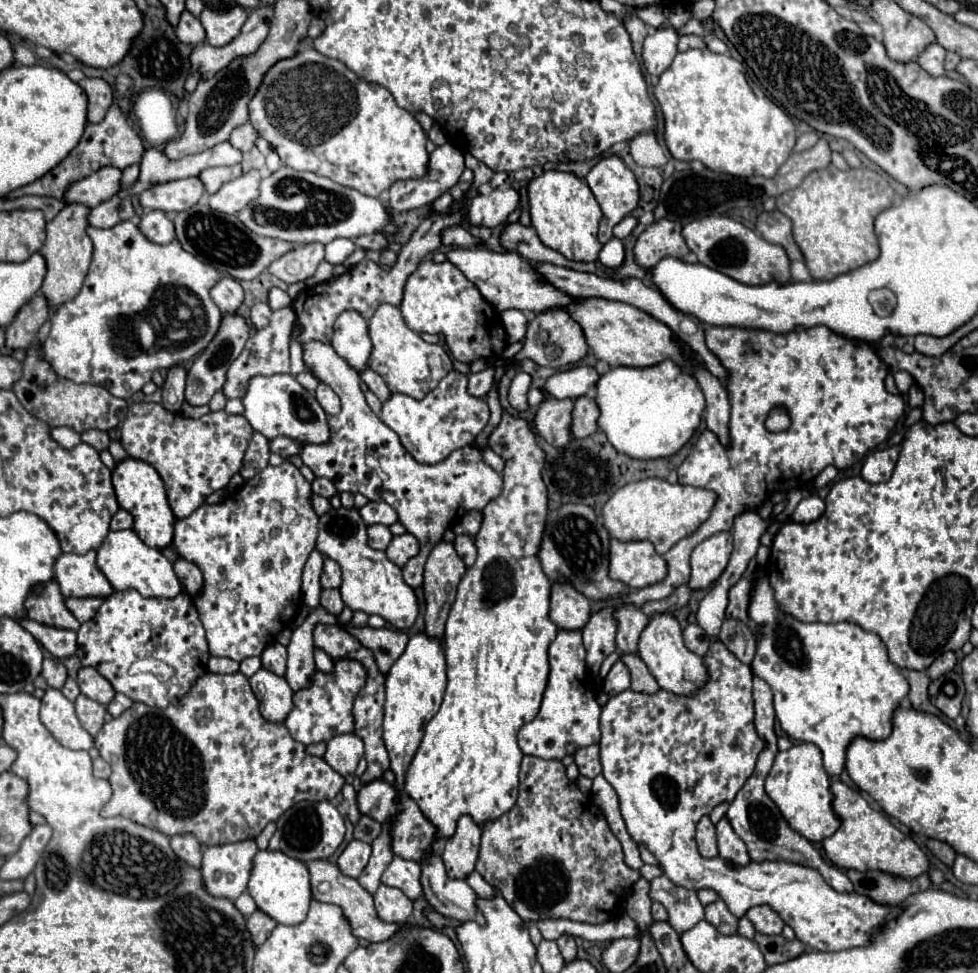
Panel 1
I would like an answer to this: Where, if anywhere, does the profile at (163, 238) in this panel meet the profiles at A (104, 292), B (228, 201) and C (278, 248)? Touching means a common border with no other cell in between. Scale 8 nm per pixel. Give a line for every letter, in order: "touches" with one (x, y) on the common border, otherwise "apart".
A: touches (148, 238)
B: apart
C: touches (174, 227)

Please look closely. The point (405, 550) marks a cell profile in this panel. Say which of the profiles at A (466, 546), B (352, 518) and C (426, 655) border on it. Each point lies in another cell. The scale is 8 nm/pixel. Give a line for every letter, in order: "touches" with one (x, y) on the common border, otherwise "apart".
A: apart
B: touches (392, 561)
C: apart

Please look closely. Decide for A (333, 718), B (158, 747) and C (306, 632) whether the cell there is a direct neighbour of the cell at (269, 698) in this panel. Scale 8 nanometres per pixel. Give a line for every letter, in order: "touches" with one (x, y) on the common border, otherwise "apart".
A: touches (290, 709)
B: touches (258, 705)
C: touches (288, 684)

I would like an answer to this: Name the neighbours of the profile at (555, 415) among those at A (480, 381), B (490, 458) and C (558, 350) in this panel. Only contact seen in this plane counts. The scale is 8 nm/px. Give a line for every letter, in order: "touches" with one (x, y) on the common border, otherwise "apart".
A: apart
B: apart
C: apart

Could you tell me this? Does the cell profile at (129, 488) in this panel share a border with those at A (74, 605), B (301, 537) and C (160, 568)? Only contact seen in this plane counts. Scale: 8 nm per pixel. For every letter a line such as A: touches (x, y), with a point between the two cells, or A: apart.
A: apart
B: touches (173, 532)
C: touches (145, 542)

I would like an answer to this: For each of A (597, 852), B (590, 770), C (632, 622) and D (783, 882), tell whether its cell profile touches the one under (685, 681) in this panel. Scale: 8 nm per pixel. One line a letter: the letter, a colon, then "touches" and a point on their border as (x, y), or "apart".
A: apart
B: apart
C: touches (640, 635)
D: touches (697, 690)

